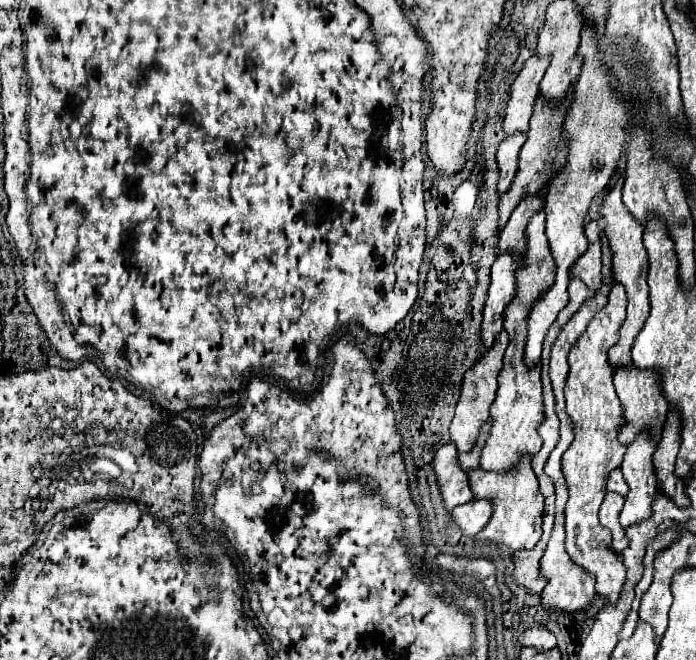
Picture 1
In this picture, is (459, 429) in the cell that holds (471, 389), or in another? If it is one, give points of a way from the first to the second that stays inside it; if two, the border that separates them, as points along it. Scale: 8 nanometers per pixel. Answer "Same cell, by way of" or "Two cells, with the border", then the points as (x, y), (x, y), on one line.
Same cell, by way of (466, 412)

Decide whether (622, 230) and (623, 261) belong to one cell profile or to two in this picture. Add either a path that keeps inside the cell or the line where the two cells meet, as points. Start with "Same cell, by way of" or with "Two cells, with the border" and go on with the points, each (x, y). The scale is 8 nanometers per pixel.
Same cell, by way of (619, 245)

